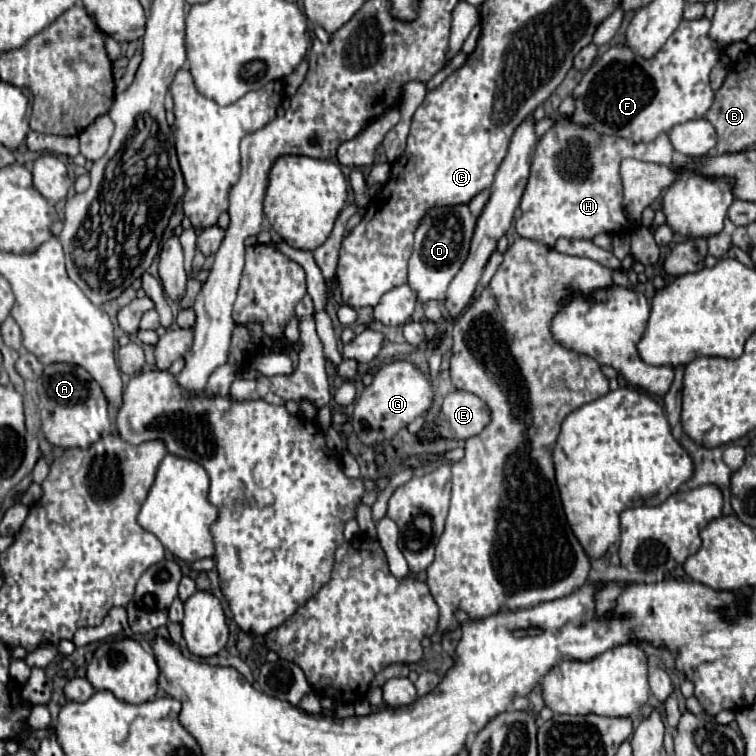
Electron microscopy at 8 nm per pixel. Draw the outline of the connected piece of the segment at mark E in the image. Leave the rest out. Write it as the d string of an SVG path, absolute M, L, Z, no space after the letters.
M467 391L449 393L443 401L435 437L441 433L447 439L469 439L479 435L491 419L491 411L477 395Z

